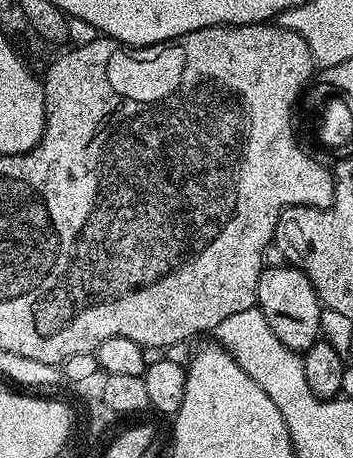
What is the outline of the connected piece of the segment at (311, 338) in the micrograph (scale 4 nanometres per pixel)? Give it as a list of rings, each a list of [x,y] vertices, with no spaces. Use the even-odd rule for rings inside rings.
[[[297,265],[267,266],[263,269],[258,281],[257,309],[262,311],[264,320],[268,320],[268,328],[276,332],[280,344],[290,350],[305,352],[312,344],[319,341],[322,333],[321,316],[324,309],[318,300],[310,278]]]

